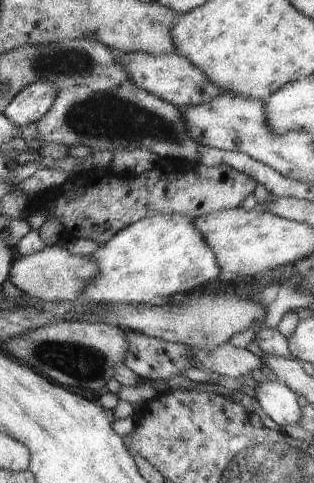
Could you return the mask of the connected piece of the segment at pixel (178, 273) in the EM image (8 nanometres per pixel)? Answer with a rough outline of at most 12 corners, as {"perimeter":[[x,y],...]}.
{"perimeter":[[184,214],[142,218],[90,254],[97,304],[193,293],[221,270]]}

